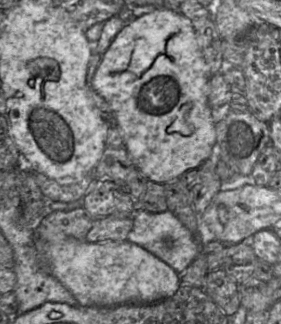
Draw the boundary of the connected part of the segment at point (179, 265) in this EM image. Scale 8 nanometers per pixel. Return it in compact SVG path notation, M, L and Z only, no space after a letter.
M137 207L133 213L133 227L127 240L141 246L169 265L178 275L182 275L200 251L200 245L194 235L171 212L149 212Z

